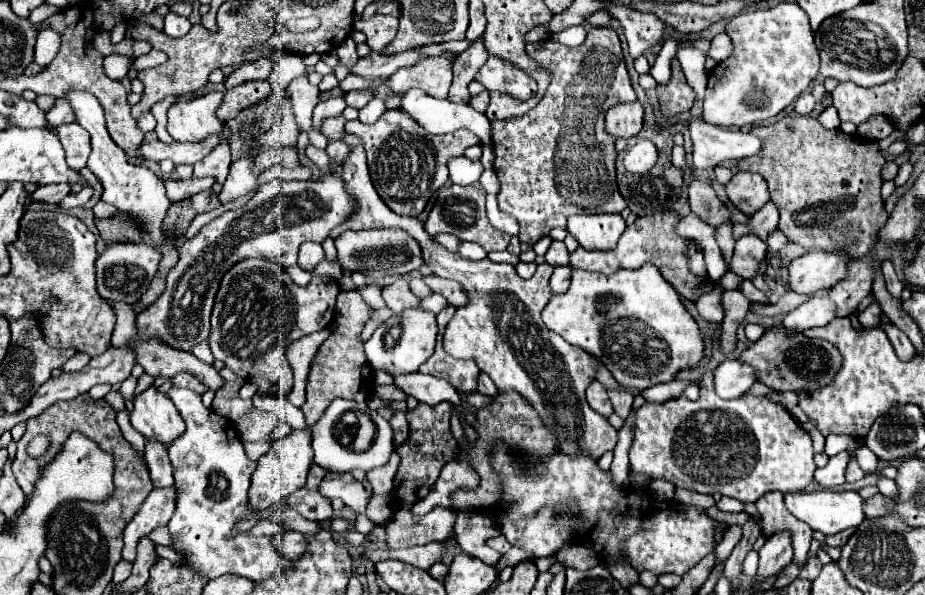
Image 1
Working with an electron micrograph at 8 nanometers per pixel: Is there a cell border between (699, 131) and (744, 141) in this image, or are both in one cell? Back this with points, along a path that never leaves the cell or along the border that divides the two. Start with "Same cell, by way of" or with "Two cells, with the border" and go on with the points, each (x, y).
Same cell, by way of (722, 136)

